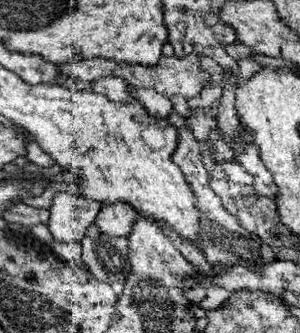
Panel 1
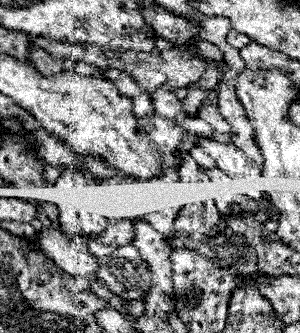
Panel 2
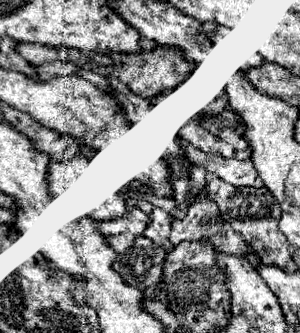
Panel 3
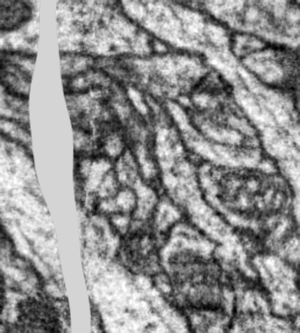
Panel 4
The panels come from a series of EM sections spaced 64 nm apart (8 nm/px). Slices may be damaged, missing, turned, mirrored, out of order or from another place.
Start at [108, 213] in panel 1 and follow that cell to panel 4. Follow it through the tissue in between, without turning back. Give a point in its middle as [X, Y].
[125, 201]

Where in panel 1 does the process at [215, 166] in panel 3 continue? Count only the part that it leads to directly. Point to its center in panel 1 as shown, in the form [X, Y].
[236, 174]

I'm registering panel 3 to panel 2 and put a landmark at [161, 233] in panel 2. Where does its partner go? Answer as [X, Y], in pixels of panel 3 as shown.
[173, 229]

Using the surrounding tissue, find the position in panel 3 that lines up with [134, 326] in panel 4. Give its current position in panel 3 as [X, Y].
[127, 332]

